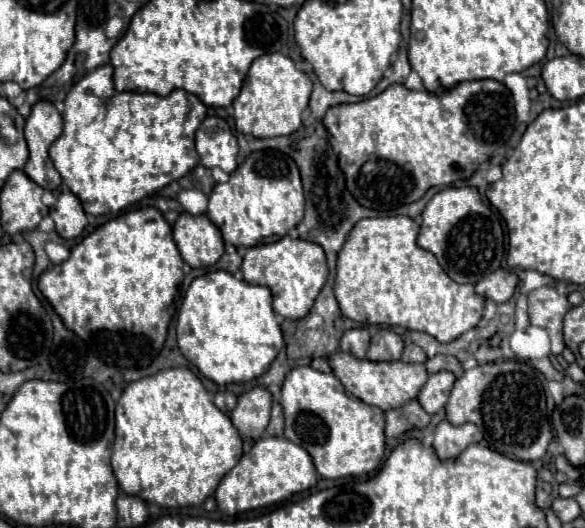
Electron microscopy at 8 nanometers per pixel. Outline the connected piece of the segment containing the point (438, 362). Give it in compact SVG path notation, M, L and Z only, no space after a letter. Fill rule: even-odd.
M439 354L435 358L429 358L425 362L425 366L427 366L427 372L429 374L441 372L441 370L449 370L449 372L461 376L461 372L463 372L463 366L461 366L461 362L455 356L443 356L443 354Z

